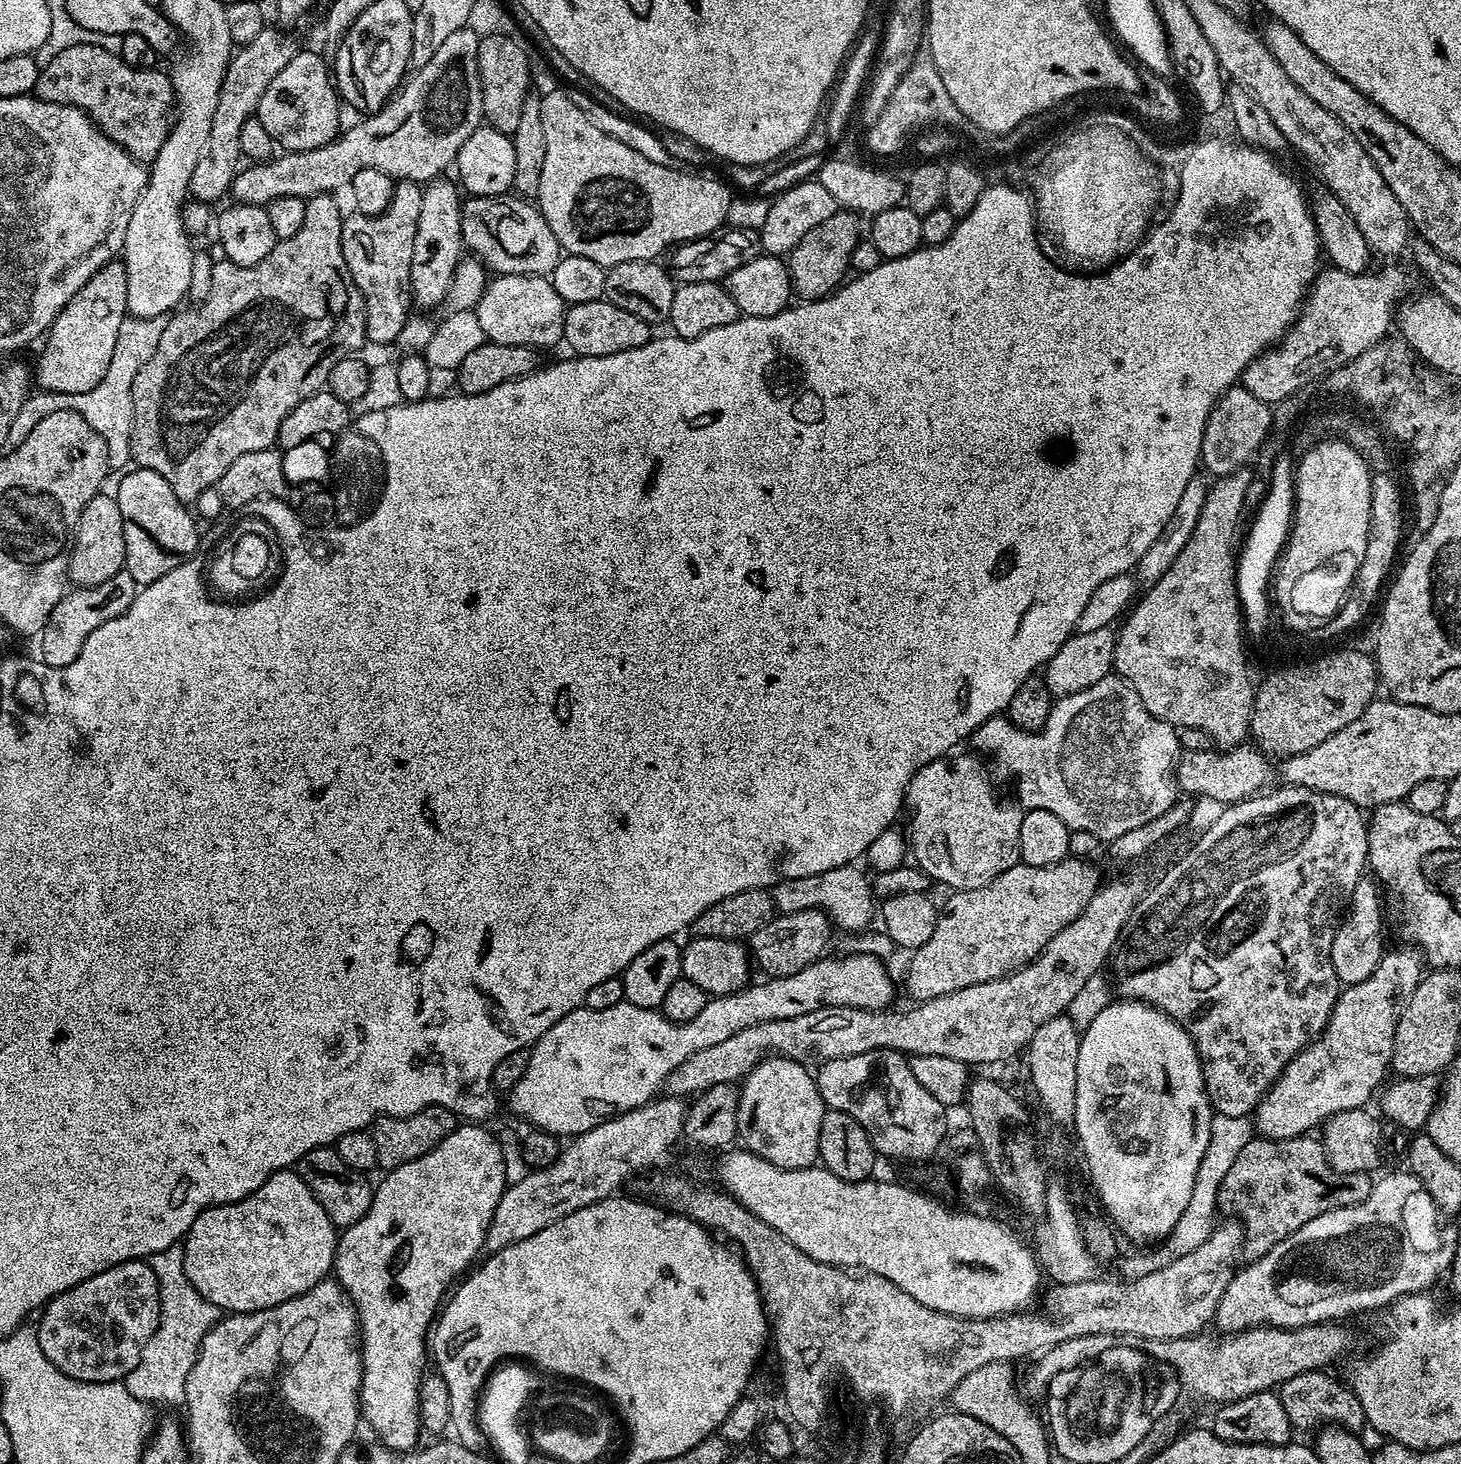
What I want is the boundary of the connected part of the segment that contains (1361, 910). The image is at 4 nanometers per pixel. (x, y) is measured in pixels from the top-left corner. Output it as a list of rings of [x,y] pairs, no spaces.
[[[1361,878],[1352,899],[1347,901],[1346,911],[1332,943],[1332,961],[1341,985],[1357,984],[1374,974],[1386,951],[1384,928],[1386,929],[1386,913],[1382,907],[1381,889],[1375,879]]]

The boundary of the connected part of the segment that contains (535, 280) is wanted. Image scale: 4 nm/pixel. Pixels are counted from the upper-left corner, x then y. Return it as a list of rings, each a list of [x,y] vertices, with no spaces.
[[[497,275],[489,279],[474,311],[485,337],[493,344],[545,350],[554,347],[559,340],[561,343],[566,336],[566,305],[547,275]]]

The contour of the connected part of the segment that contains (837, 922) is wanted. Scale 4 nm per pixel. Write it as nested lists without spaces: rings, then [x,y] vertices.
[[[855,863],[843,864],[834,870],[826,870],[822,874],[810,874],[806,878],[790,878],[781,880],[771,889],[772,901],[776,903],[777,913],[797,912],[822,908],[828,913],[828,919],[844,934],[859,934],[869,927],[872,920],[872,885],[869,877],[864,877],[865,869]]]

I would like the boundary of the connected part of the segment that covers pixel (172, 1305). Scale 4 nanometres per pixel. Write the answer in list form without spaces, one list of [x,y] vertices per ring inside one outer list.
[[[164,1260],[164,1280],[160,1283],[160,1321],[146,1342],[137,1366],[124,1376],[122,1383],[130,1394],[147,1404],[166,1402],[181,1405],[185,1398],[186,1378],[200,1355],[202,1340],[221,1318],[220,1308],[214,1306],[214,1302],[206,1302],[206,1298],[190,1286],[190,1278],[180,1276],[180,1260]]]

